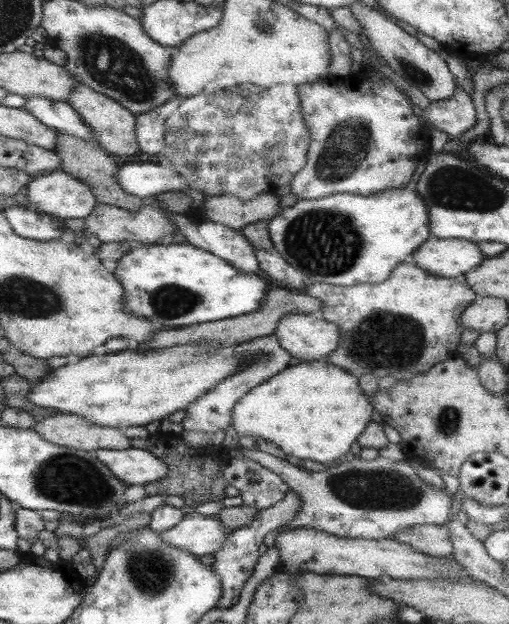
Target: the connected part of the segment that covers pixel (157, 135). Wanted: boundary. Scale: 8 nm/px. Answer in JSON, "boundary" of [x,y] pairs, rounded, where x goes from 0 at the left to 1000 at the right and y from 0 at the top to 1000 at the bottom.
{"boundary":[[[361,155],[334,157],[312,171],[299,173],[283,183],[265,183],[265,213],[273,229],[273,245],[297,252],[310,248],[322,237],[322,197],[330,186],[346,176]]]}

